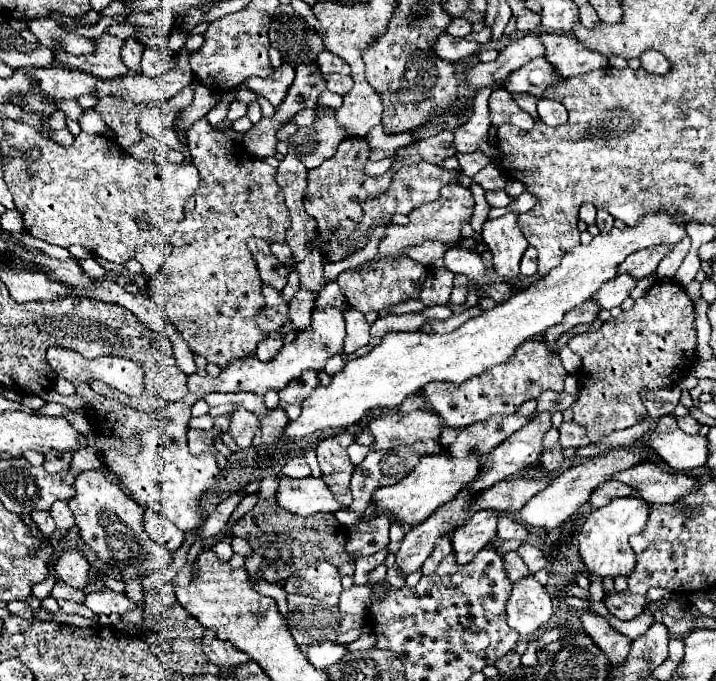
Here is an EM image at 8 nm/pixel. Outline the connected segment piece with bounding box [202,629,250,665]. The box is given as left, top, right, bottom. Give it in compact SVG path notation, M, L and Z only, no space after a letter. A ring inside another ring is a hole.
M206 629L204 637L202 637L202 647L206 657L214 663L214 665L242 665L248 663L250 657L238 649L234 649L234 645L230 645L230 641L222 641L218 639L216 631Z

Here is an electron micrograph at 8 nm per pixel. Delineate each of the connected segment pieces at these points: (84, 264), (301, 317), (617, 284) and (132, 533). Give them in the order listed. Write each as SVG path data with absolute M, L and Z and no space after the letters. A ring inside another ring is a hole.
M92 257L82 259L82 261L78 261L78 263L80 263L80 267L84 269L84 273L86 273L88 277L92 277L92 279L102 279L106 273L106 271L96 263L96 259L92 259Z
M300 289L294 299L290 301L290 321L296 325L296 329L310 329L312 321L310 321L310 313L314 309L314 301L318 295L314 295L314 291L306 291Z
M618 275L616 279L612 279L610 283L604 283L598 291L598 295L594 295L594 299L600 303L600 309L612 309L622 305L622 301L630 295L630 291L636 287L638 279L632 275Z
M84 471L74 481L76 495L68 501L74 511L76 525L80 527L82 539L96 551L96 555L104 563L116 565L122 571L122 579L126 583L126 597L136 605L132 611L122 615L122 631L134 633L142 623L142 585L140 579L150 573L150 569L162 571L170 565L170 551L158 543L154 543L144 531L144 515L142 509L122 493L122 489L110 483L102 471Z

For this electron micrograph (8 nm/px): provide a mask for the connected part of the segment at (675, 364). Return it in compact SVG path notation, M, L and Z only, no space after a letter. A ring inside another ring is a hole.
M672 279L656 281L650 291L634 301L630 311L624 311L616 319L608 319L598 331L576 335L568 341L568 347L582 359L582 391L572 405L574 421L582 425L590 441L600 441L612 431L626 429L646 417L646 409L640 401L642 389L660 389L676 385L688 375L696 363L696 331L694 331L694 303L684 289Z

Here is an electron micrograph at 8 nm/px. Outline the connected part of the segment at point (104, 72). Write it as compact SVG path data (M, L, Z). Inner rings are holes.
M104 33L100 39L94 41L94 51L88 55L70 55L68 51L62 49L60 43L54 43L52 53L54 53L56 63L64 67L80 69L100 79L116 79L128 73L128 67L120 59L122 45L124 45L124 39Z

